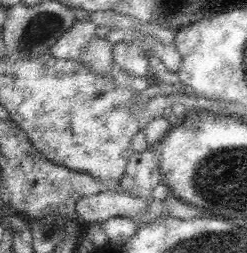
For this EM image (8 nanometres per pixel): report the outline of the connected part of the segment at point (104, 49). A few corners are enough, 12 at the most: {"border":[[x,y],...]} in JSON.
{"border":[[93,36],[79,60],[97,74],[116,71],[113,43]]}

